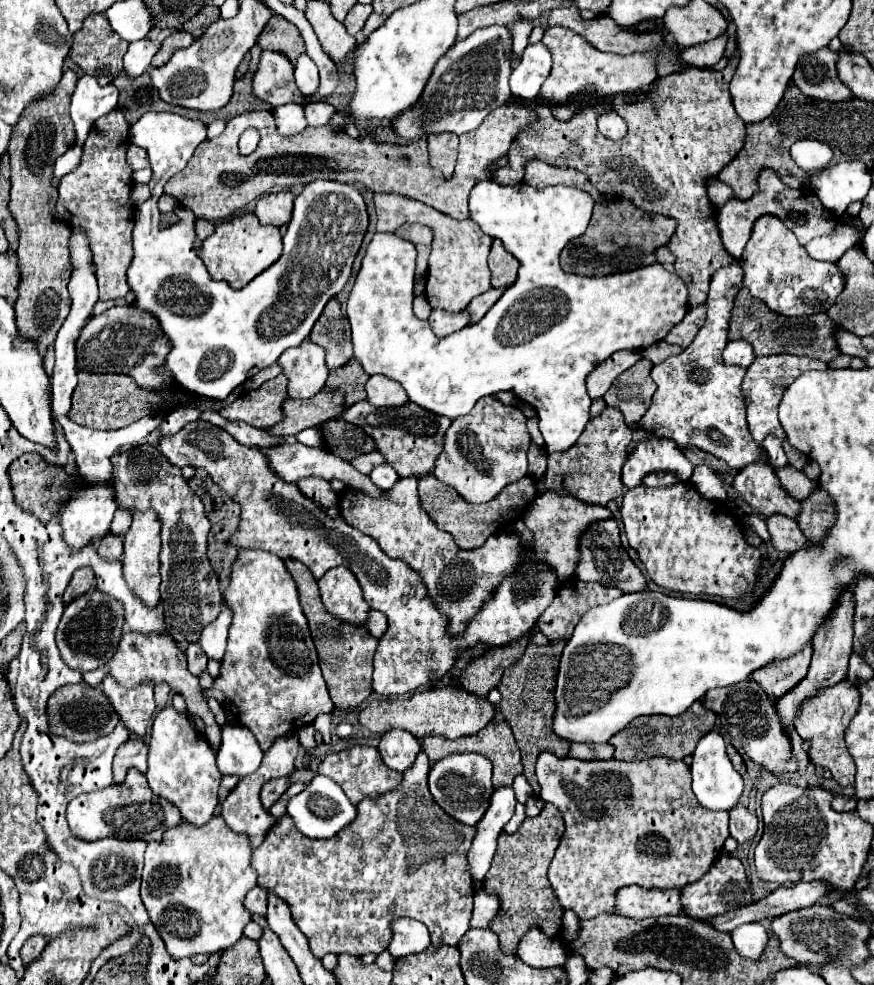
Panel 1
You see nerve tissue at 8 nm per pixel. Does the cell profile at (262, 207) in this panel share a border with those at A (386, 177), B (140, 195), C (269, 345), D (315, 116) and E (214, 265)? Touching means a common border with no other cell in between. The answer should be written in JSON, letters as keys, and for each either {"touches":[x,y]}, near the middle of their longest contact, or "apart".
{"A":{"touches":[269,193]},"B":"apart","C":{"touches":[292,210]},"D":"apart","E":{"touches":[262,222]}}

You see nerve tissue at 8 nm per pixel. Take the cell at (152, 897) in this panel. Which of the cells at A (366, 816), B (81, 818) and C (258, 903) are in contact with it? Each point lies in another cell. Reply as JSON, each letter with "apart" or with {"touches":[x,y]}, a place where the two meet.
{"A":{"touches":[253,867]},"B":{"touches":[163,833]},"C":{"touches":[243,901]}}

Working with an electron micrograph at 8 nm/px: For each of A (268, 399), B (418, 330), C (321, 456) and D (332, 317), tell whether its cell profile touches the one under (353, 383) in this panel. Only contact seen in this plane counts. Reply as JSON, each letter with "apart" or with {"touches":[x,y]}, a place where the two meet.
{"A":"apart","B":{"touches":[361,365]},"C":"apart","D":{"touches":[340,366]}}

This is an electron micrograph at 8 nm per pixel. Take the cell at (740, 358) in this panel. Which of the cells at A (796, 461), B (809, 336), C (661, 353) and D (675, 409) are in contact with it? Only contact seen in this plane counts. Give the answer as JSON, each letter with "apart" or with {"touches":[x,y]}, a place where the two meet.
{"A":"apart","B":{"touches":[748,341]},"C":"apart","D":{"touches":[726,362]}}

